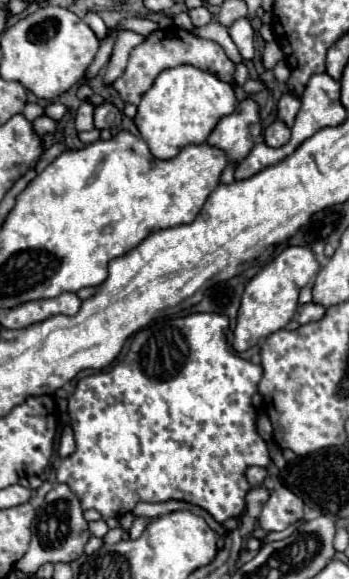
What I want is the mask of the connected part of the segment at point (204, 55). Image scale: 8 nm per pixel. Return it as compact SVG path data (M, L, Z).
M171 25L171 27L157 29L157 31L149 33L141 45L131 49L129 61L127 61L127 69L125 69L125 73L119 79L115 79L113 89L119 93L119 97L125 103L139 105L143 93L153 85L155 77L161 71L177 67L177 65L185 65L185 63L187 65L195 65L199 69L205 69L209 73L215 73L227 83L231 83L231 75L235 71L235 63L225 55L225 51L223 51L223 47L219 43L215 43L211 39L201 39L195 33L187 31L187 29Z

